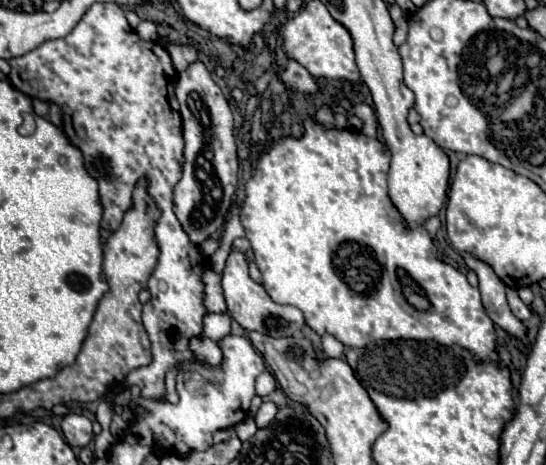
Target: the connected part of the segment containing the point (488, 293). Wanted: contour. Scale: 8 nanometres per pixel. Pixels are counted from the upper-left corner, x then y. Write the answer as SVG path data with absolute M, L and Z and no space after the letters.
M470 255L466 259L466 265L478 275L478 281L480 281L478 287L480 287L482 303L484 303L488 317L498 327L502 327L506 333L510 333L512 337L526 339L526 327L510 311L510 307L506 303L506 285L498 279L498 275L492 271L492 267L488 267L488 263L476 259L474 255Z

